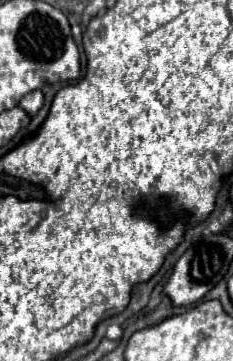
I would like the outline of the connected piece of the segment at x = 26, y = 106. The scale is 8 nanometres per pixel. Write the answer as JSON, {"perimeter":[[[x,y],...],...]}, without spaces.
{"perimeter":[[[34,90],[34,92],[26,94],[26,96],[20,100],[20,104],[18,104],[18,106],[20,106],[22,110],[26,110],[30,116],[34,116],[34,114],[40,110],[42,102],[44,102],[42,92],[40,92],[40,90]]]}

